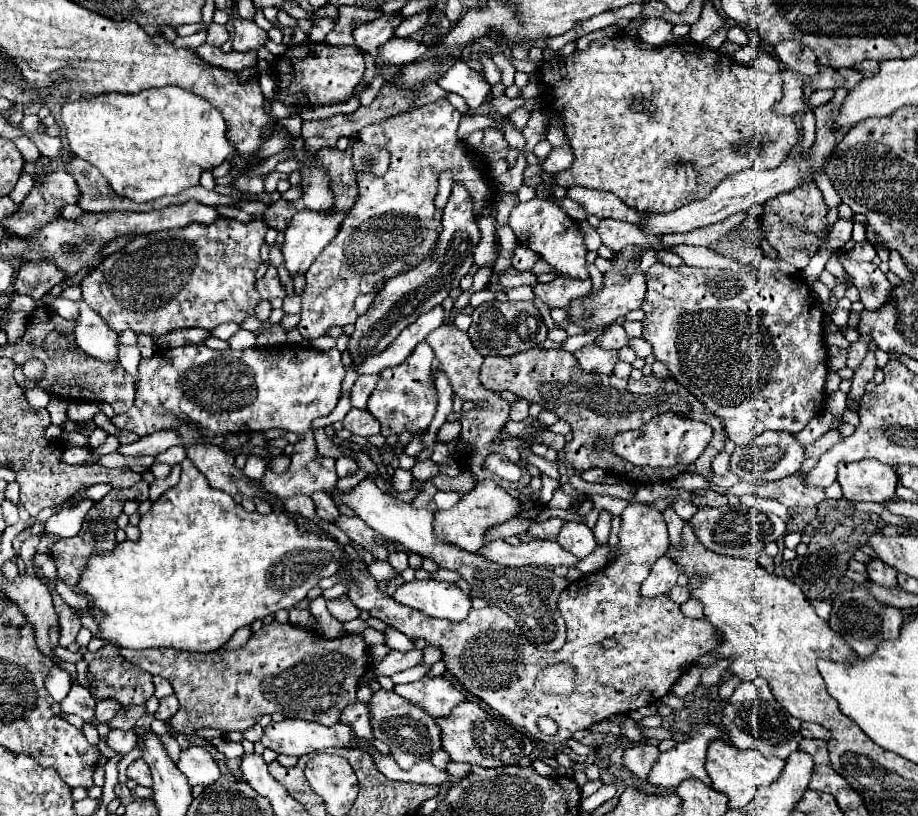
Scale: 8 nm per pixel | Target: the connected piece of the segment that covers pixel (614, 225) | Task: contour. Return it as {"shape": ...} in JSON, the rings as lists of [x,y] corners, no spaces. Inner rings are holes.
{"shape":[[[602,219],[598,233],[602,237],[602,243],[610,247],[612,251],[620,251],[626,245],[650,245],[653,249],[664,249],[660,236],[644,235],[638,231],[636,225],[624,223],[618,219]]]}

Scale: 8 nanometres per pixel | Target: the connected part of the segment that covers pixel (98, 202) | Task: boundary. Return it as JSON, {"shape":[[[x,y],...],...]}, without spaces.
{"shape":[[[72,157],[68,167],[68,173],[74,175],[74,179],[78,181],[80,189],[82,189],[82,199],[80,199],[80,207],[84,211],[90,213],[102,213],[102,211],[144,211],[142,203],[136,203],[132,199],[126,199],[122,195],[118,195],[110,183],[106,183],[106,179],[102,177],[102,173],[92,167],[90,163]]]}

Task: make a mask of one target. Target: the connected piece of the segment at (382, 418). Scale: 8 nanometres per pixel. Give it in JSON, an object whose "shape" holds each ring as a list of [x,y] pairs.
{"shape":[[[428,341],[418,343],[418,347],[412,351],[406,363],[398,367],[384,369],[380,373],[380,381],[376,389],[372,391],[368,399],[368,411],[378,419],[380,423],[380,435],[388,437],[392,433],[400,435],[404,431],[418,433],[420,429],[428,427],[430,421],[436,415],[436,405],[438,405],[438,393],[432,383],[432,363],[434,363],[434,353]]]}

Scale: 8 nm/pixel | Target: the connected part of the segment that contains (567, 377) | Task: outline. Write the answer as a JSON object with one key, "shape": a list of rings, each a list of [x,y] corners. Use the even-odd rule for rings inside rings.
{"shape":[[[530,349],[522,351],[518,355],[510,357],[486,357],[480,373],[482,385],[492,391],[512,391],[520,399],[526,399],[530,403],[538,403],[544,409],[556,413],[560,419],[568,421],[574,439],[566,443],[564,447],[564,459],[576,469],[592,469],[600,467],[604,471],[610,471],[612,475],[628,477],[622,481],[628,483],[664,483],[680,473],[698,473],[704,479],[710,479],[712,475],[712,461],[714,457],[724,449],[726,433],[724,423],[718,415],[714,415],[698,397],[694,397],[686,387],[682,387],[676,379],[660,379],[654,373],[642,377],[640,381],[634,379],[618,379],[614,375],[586,375],[578,371],[578,363],[574,363],[574,357],[562,349]],[[662,413],[678,413],[686,419],[702,419],[714,429],[714,439],[698,457],[698,463],[692,465],[678,465],[678,467],[634,467],[626,463],[624,459],[614,457],[610,451],[612,435],[614,431],[626,431],[626,429],[640,429],[650,419],[660,417]],[[598,439],[604,441],[602,451],[596,451]]]}

